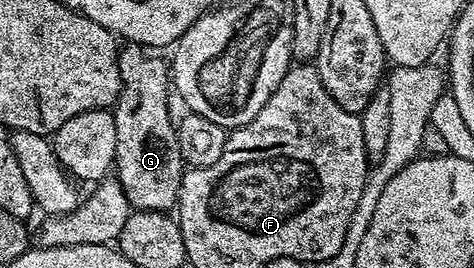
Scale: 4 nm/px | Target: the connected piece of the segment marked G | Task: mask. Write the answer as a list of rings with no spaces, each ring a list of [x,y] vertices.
[[[128,44],[120,50],[120,95],[112,110],[114,128],[118,128],[118,148],[114,163],[114,176],[122,184],[132,210],[171,211],[180,200],[180,181],[186,163],[176,139],[177,123],[168,111],[170,94],[170,66],[167,61],[155,58],[145,47]]]

